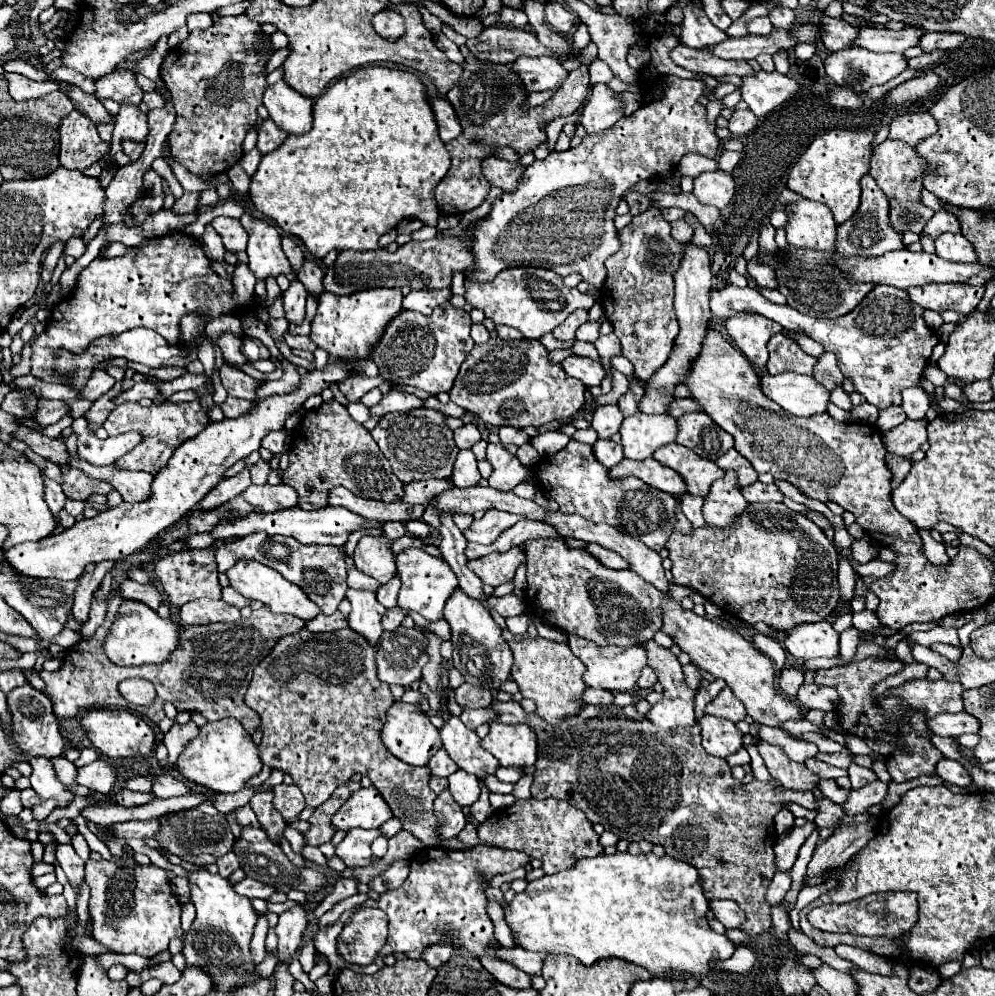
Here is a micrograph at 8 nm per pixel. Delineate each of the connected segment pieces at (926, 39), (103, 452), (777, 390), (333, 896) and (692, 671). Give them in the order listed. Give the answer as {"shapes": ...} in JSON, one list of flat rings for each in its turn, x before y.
{"shapes":[[[925,32,919,46,923,52,935,52,935,50,955,50,965,42,965,36,949,36,947,32]],[[84,417,73,422,73,432,77,434,77,454,95,466,109,466,143,442,139,432,125,432,107,440,99,440,93,432,87,430]],[[781,372,775,376,763,374,761,390,793,416,813,416,817,412,825,412,825,404,829,404,831,396,825,388,815,384,811,376,795,372]],[[339,878,337,880,337,884,335,884,335,888,333,888,333,892,315,908,315,918,321,918,327,910,331,910,333,908,333,904,337,904,337,902,341,902,343,898,349,898,349,896,353,896,353,894,357,894,357,880,355,878]],[[685,664,685,666,683,666,683,682,685,682,685,686,689,686,689,688,693,688,693,690,699,688,699,684,701,684,701,674,699,674,699,670,697,670,695,664]]]}

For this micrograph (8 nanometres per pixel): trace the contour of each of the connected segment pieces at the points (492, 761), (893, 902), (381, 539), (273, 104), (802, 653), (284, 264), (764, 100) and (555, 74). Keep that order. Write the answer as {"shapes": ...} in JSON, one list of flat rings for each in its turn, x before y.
{"shapes":[[[451,716,449,722,443,724,441,740,443,748,455,760,455,764,465,772,475,774,481,782,485,780,485,776,495,774,495,770,499,768,497,758,481,748,481,738,473,730,469,730,457,716]],[[875,892,847,904,825,904,807,914,813,928,823,932,851,932,859,936,887,936,897,940,917,922,917,896,913,892]],[[363,536,355,550,355,566,359,572,385,584,395,576,391,540,383,536]],[[283,80,267,86,263,104,275,124,289,134,305,134,313,126,313,100,293,92]],[[815,622,815,624,799,624,793,626,789,632,785,632,783,640,787,652,799,660,811,660,811,658,833,658,839,654,839,634,833,630,829,622]],[[243,214,241,218,243,228,249,234,249,270,255,274,257,280,267,280,267,278,277,278,284,274,290,281,296,280,297,276,287,260,287,256,281,250,281,236,279,230,265,222,251,218,249,214]],[[759,70,751,76,743,76,739,92,755,116,765,116,785,100,799,94,801,86,779,72]],[[521,56,511,64,511,70,525,82,527,90,531,92,557,90,569,76,569,70,565,70,559,60,549,60,549,56]]]}

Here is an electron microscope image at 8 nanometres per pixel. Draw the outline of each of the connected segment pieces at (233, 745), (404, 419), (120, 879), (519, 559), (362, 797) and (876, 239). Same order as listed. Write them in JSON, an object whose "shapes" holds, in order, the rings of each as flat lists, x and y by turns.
{"shapes":[[[233,718,219,722,207,722,199,728,199,734,183,748,175,762,175,770,189,782,205,786,213,792,239,792,249,778,261,772,259,750,251,736]],[[415,408,409,412,391,412,377,422,371,436,379,444,381,452,389,458,393,474,397,474,403,484,429,478,449,478,459,454,459,448,453,442,453,430,447,426,445,414,439,410]],[[121,856,113,858,111,862,107,860,87,860,85,864,85,880,91,886,91,900,89,900,89,912,93,916,93,938,101,942,103,946,111,948,117,954,139,954,139,956,155,956,163,950,167,950,169,940,175,936,183,936,181,930,181,904,175,900,171,886,169,886,169,876,165,870,157,866,137,866,133,862,133,856]],[[517,546,505,554,489,554,479,560,469,560,467,564,483,580,483,584,499,586,499,584,511,582,517,568,525,562,527,562,525,552]],[[361,788,349,796,349,800,333,814,331,824,337,830,351,828,379,828,391,818,391,810,377,792,377,788]],[[867,172,861,178,861,204,849,222,837,226,837,240,835,240,835,252,843,258,849,256,881,256,891,250,901,250,903,242,893,228,889,228,889,200,883,194,883,190,877,186,875,178]]]}

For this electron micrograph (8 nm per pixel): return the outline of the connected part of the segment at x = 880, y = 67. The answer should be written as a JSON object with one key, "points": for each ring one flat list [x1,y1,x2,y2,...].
{"points":[[863,48,835,52,825,60,827,76,855,92,867,92,873,86,885,84,905,68,907,58,903,54,879,54]]}

